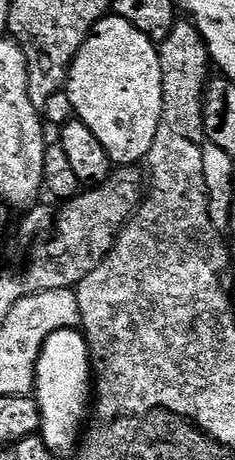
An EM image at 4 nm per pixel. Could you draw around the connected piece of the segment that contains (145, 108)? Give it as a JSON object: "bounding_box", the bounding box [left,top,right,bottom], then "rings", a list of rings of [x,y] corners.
{"bounding_box":[64,16,162,166],"rings":[[[103,16],[71,62],[64,90],[72,98],[75,117],[96,134],[111,165],[138,166],[145,161],[162,113],[162,71],[155,41],[124,18]]]}

